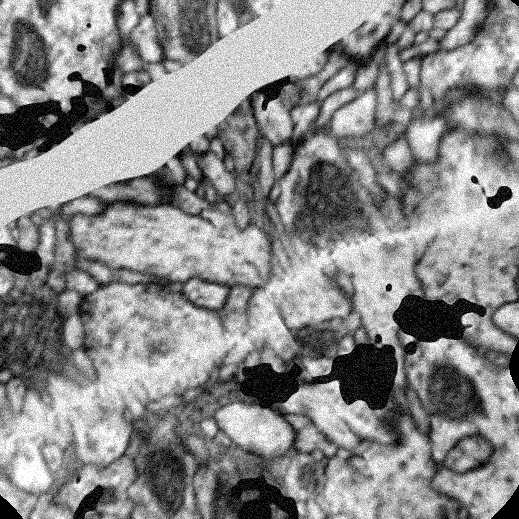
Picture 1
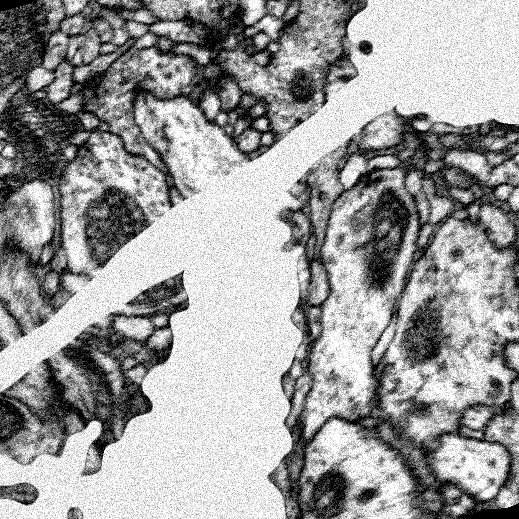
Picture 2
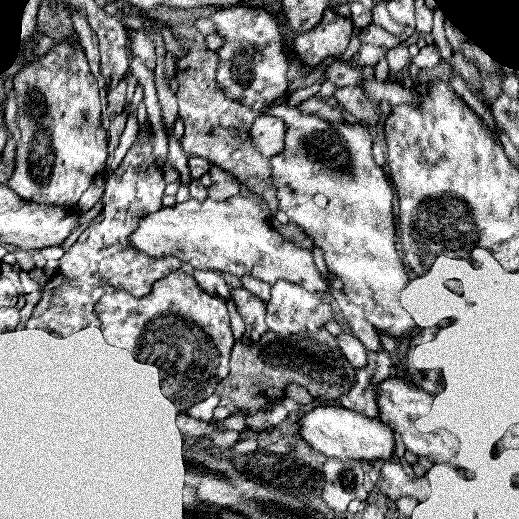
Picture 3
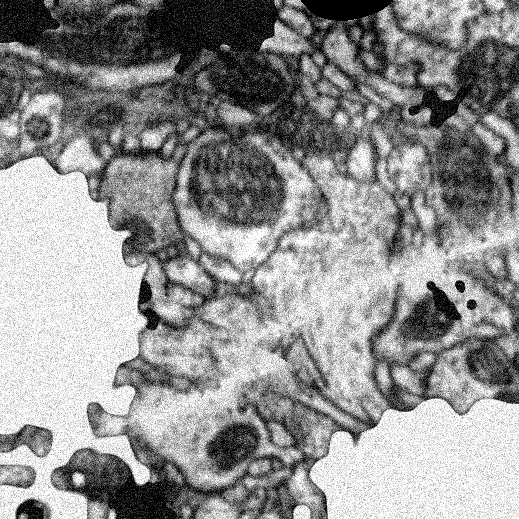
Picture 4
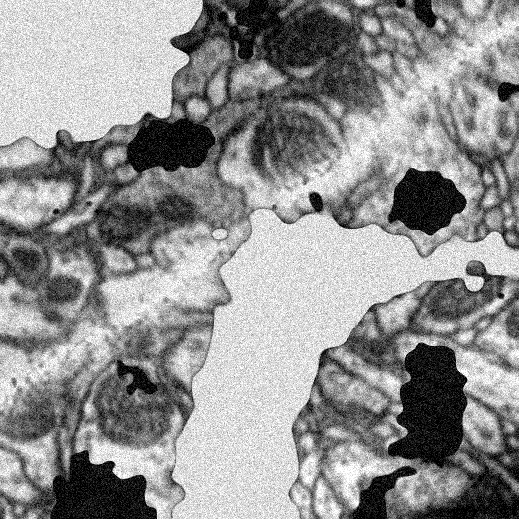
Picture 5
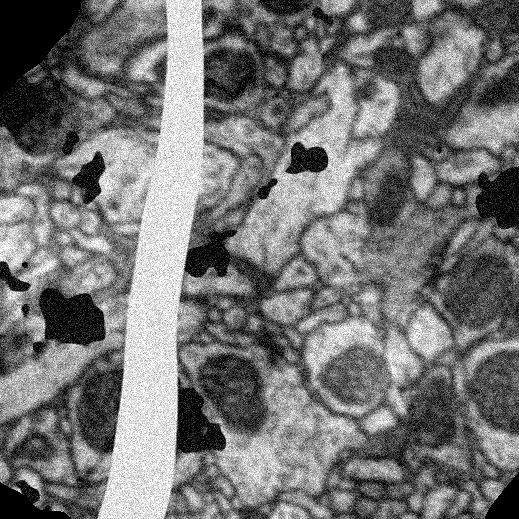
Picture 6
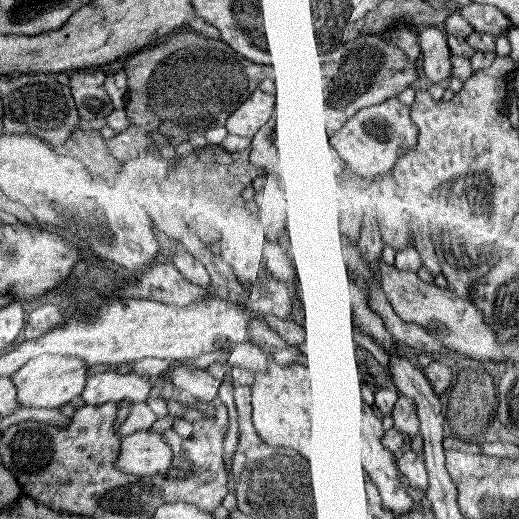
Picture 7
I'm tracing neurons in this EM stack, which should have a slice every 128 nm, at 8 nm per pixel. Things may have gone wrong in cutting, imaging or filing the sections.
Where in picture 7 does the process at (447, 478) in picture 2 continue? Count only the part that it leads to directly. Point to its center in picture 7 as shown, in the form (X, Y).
(44, 382)

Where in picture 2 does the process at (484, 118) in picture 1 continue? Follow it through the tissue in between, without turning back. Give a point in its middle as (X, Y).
(497, 221)

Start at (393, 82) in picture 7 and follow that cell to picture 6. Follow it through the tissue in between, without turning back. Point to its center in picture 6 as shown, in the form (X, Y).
(398, 366)

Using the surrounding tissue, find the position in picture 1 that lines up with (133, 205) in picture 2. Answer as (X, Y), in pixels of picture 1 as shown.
(156, 337)

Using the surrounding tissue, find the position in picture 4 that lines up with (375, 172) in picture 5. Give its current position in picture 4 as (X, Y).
(306, 215)

